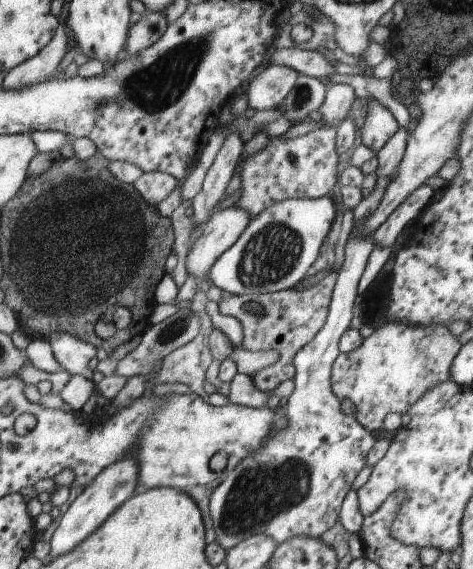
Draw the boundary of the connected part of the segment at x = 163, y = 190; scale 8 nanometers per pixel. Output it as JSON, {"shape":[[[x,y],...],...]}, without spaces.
{"shape":[[[165,172],[144,173],[134,184],[133,188],[141,194],[141,198],[151,205],[159,205],[173,193],[177,184],[173,176]]]}

